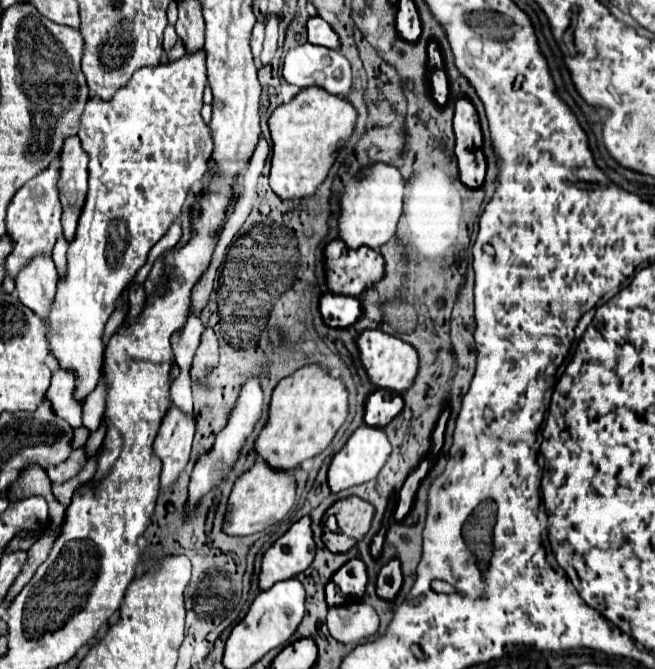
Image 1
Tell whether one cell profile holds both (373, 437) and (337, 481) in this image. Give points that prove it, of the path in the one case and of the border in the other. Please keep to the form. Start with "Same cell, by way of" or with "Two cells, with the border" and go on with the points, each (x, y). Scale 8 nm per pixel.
Same cell, by way of (351, 462)

